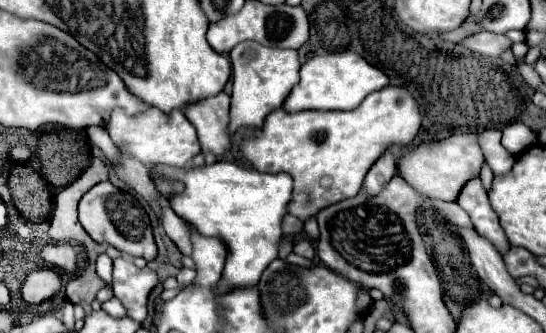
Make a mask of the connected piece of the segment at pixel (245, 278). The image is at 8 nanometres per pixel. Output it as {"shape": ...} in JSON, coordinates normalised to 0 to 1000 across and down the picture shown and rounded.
{"shape":[[[392,486],[370,505],[319,505],[304,492],[275,498],[275,517],[297,517],[304,541],[333,541],[337,571],[308,589],[308,613],[322,649],[348,667],[366,703],[403,715],[418,745],[418,775],[410,799],[410,829],[392,865],[399,889],[429,871],[429,865],[458,865],[476,841],[484,805],[509,769],[509,733],[516,721],[513,667],[524,643],[524,613],[531,607],[535,583],[535,535],[527,523],[476,523],[465,505],[443,505],[425,486]]]}

